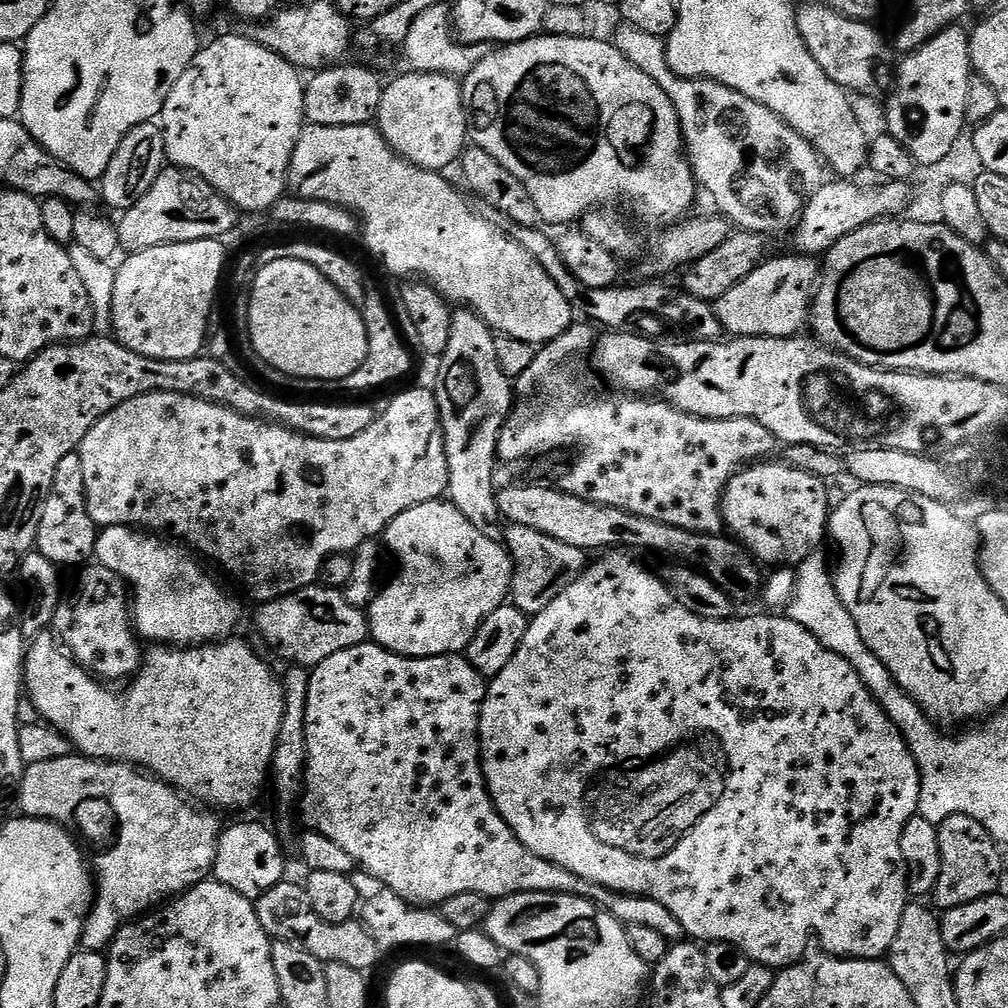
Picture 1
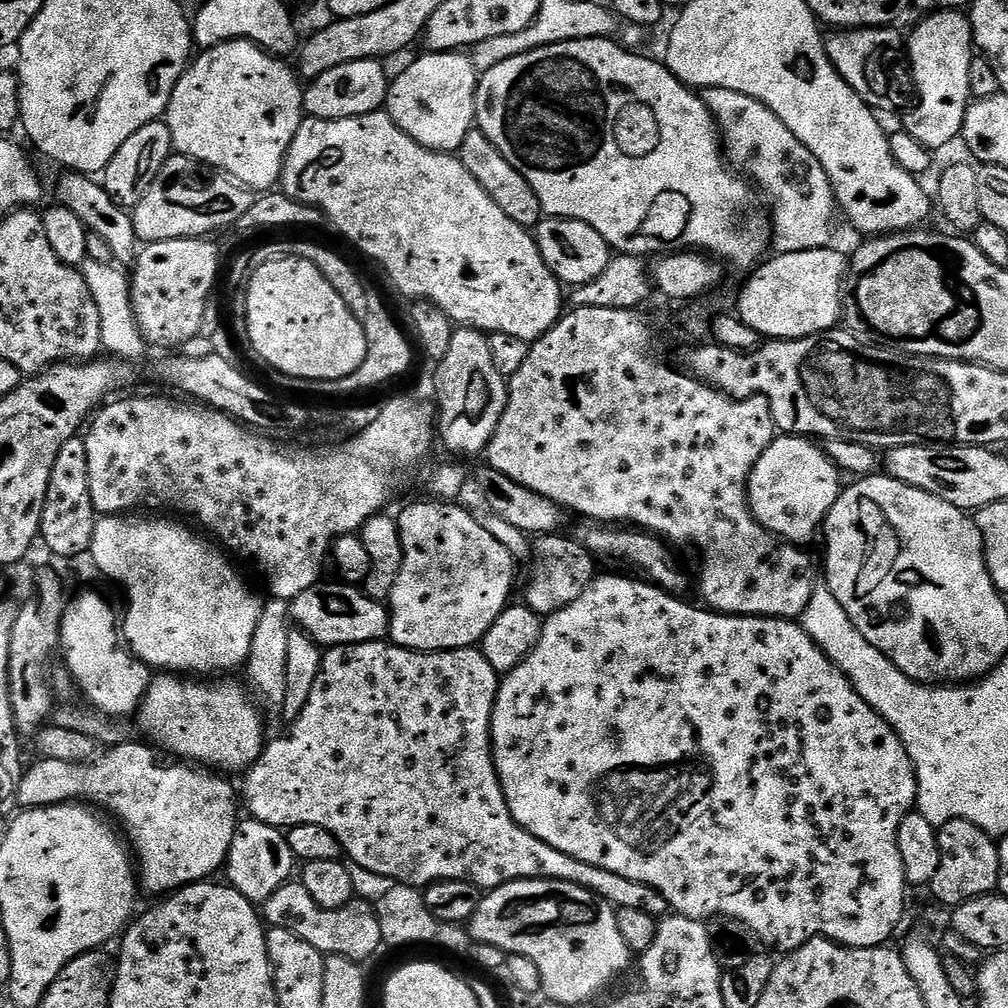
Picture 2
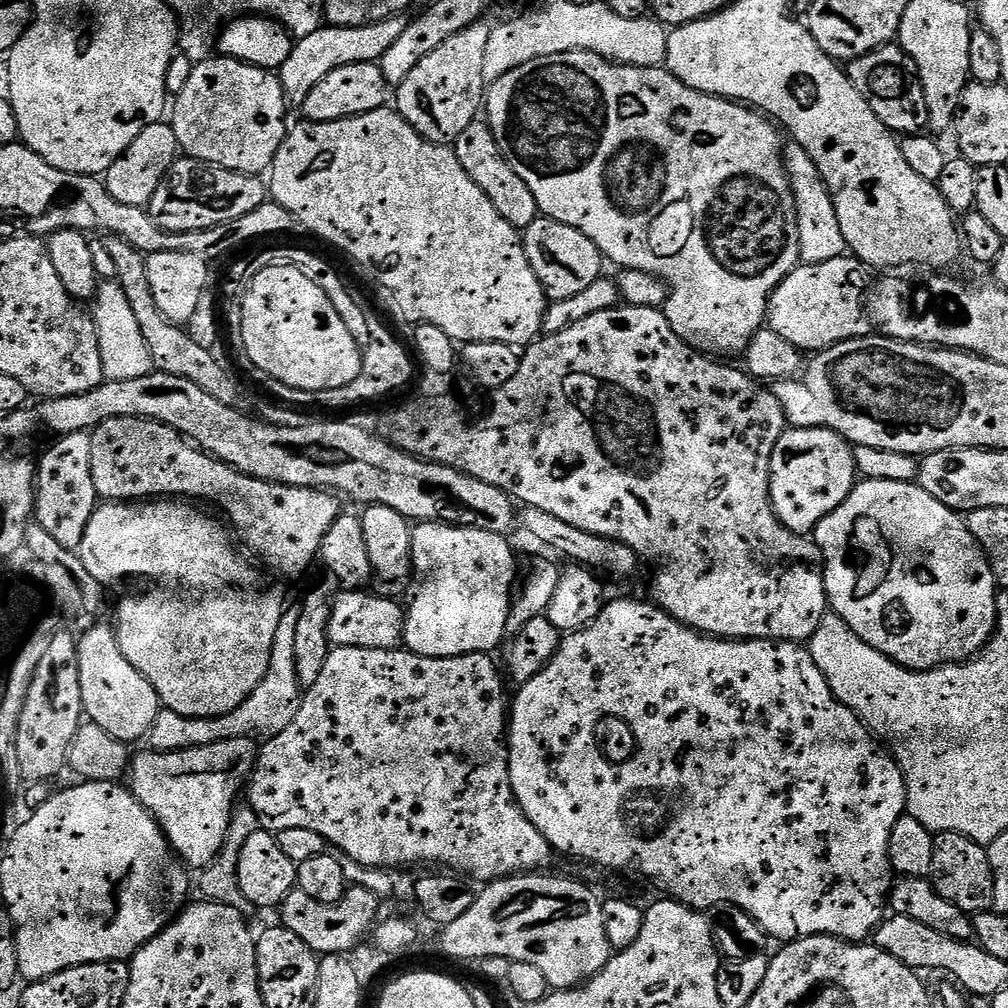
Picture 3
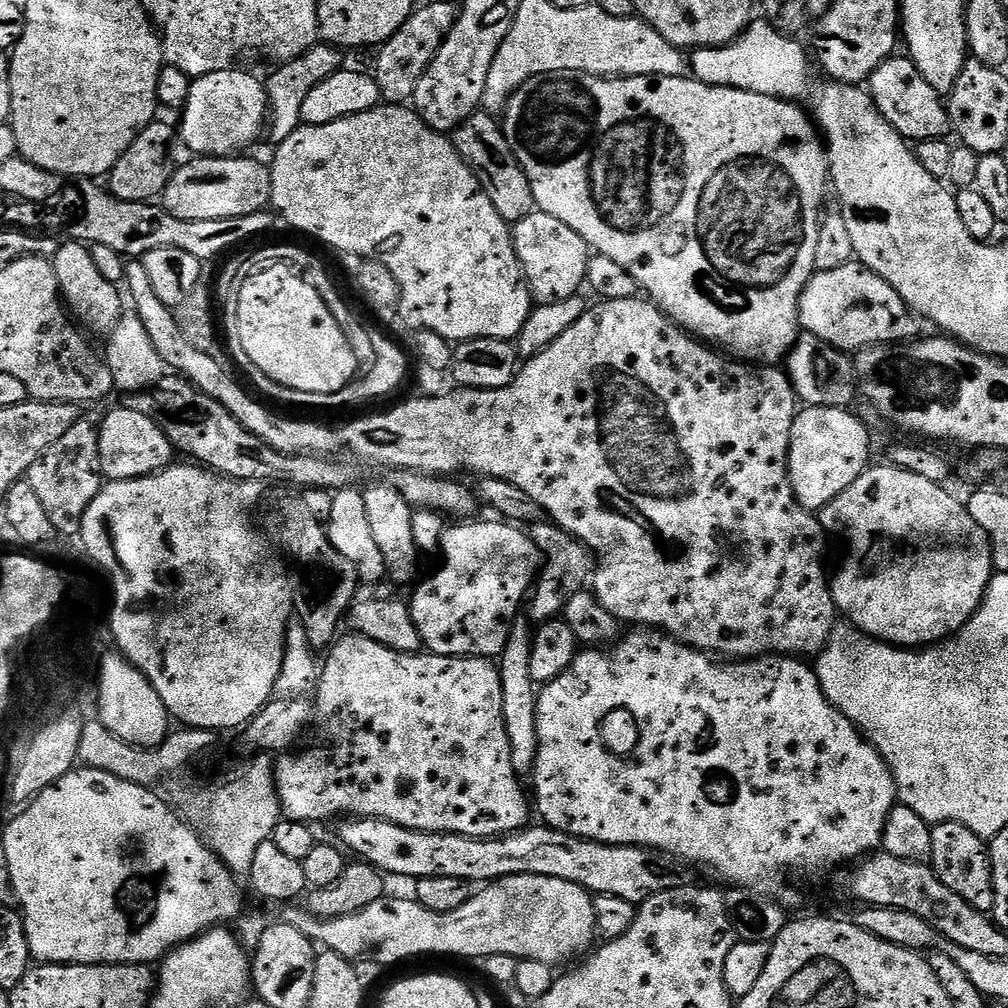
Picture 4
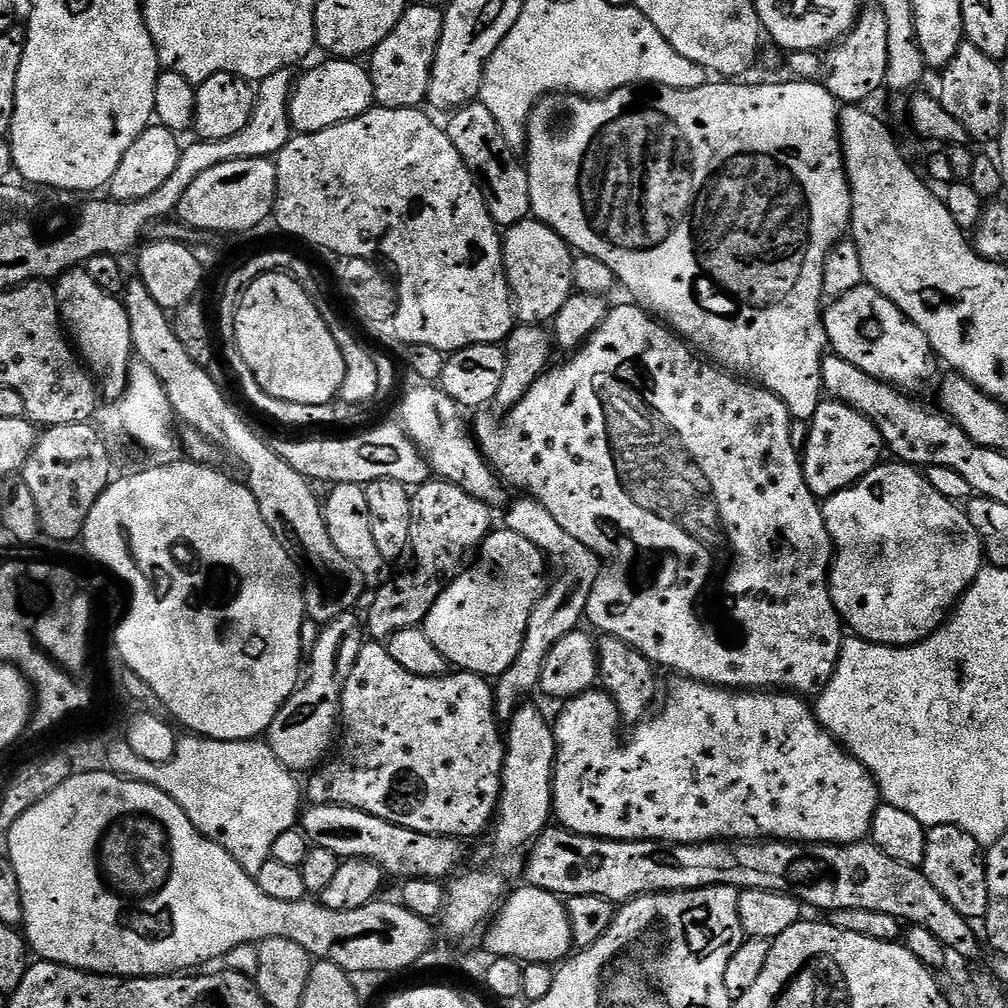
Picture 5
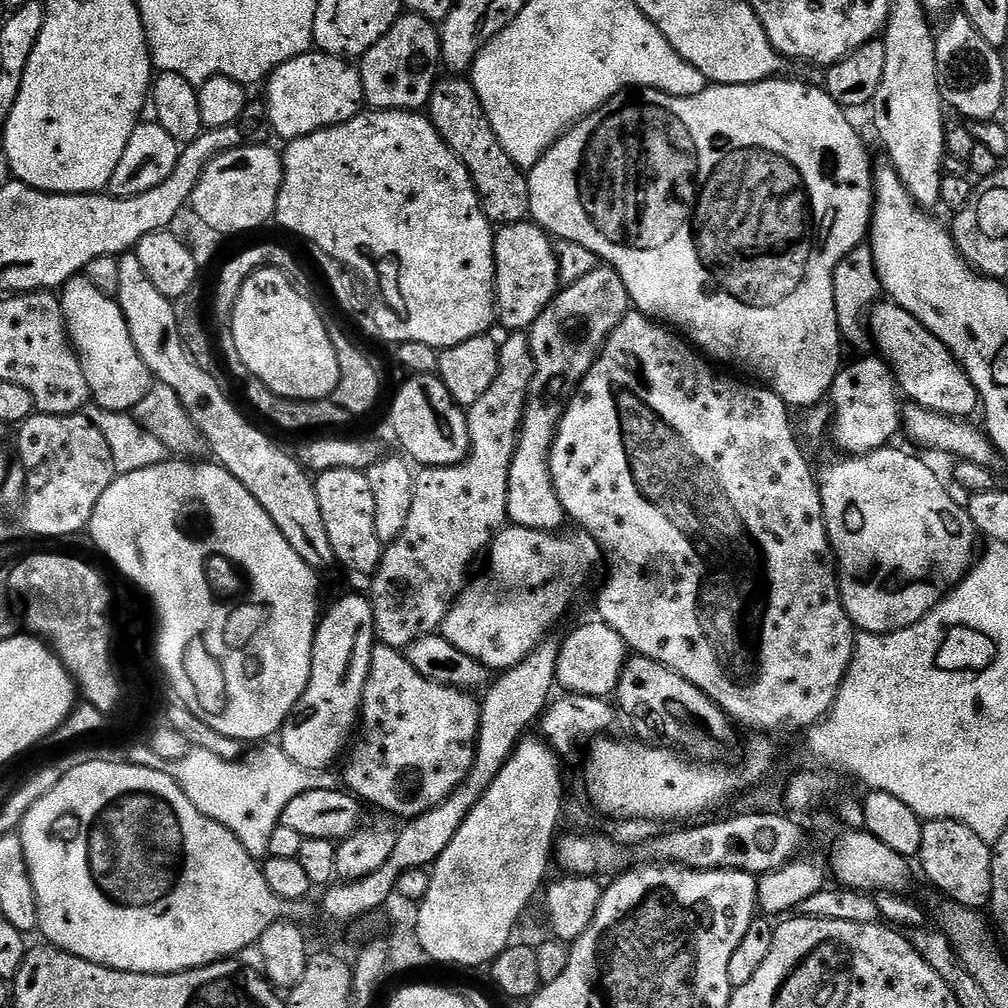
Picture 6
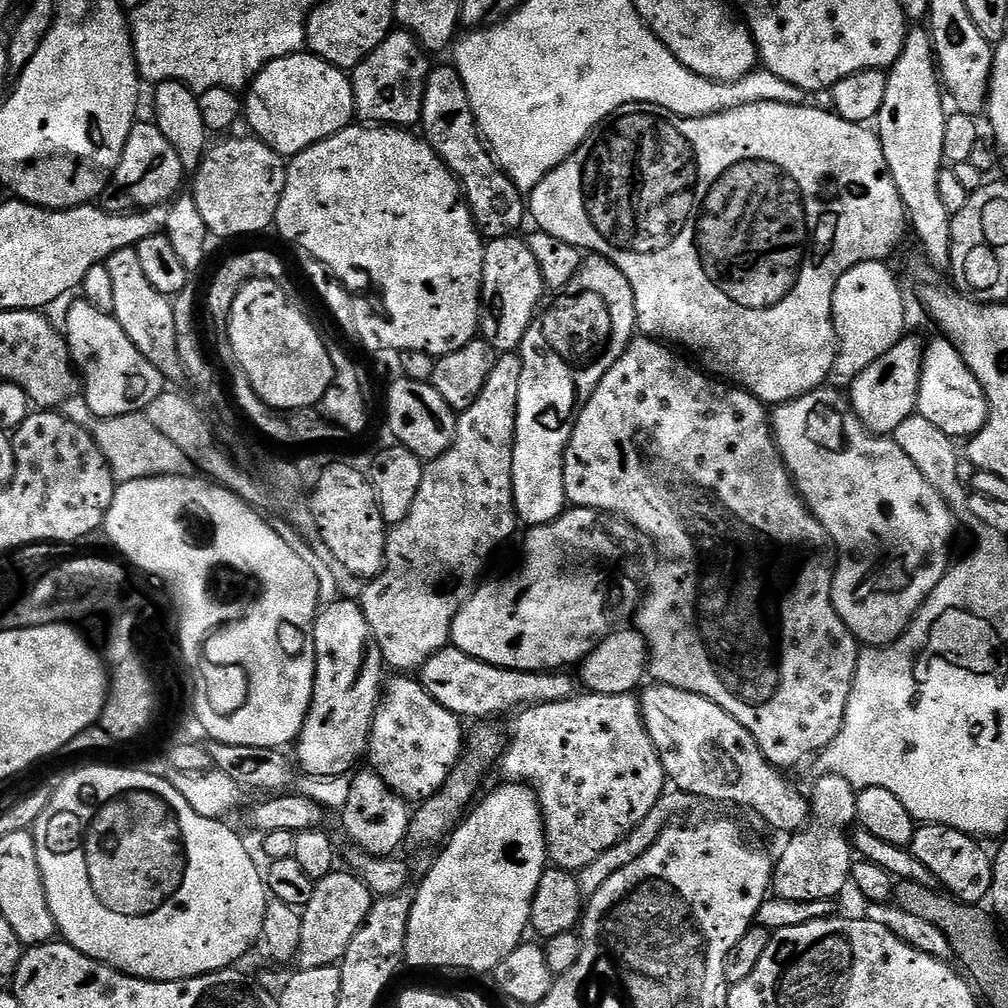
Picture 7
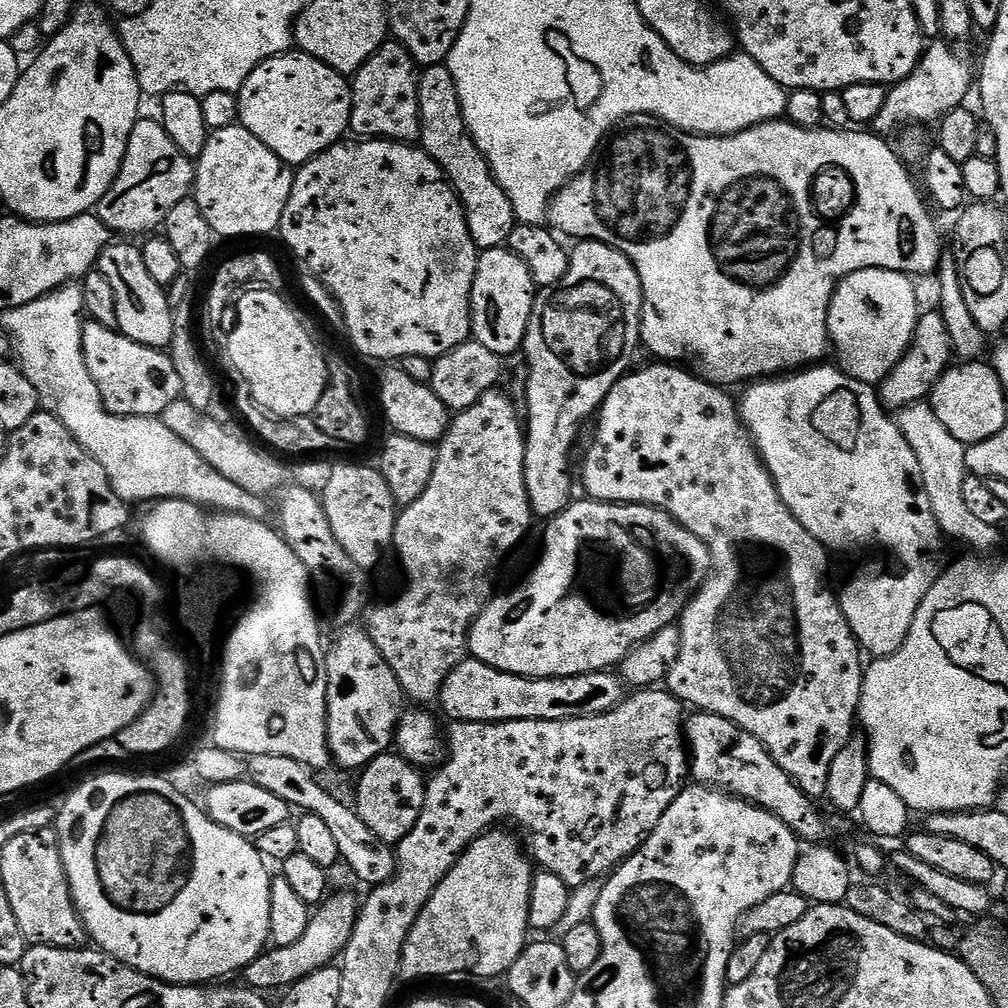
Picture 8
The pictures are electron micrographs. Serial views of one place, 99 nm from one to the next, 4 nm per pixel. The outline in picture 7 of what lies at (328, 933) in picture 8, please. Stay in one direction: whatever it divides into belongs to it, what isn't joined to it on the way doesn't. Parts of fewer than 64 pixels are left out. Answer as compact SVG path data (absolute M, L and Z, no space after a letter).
M334 870L326 878L316 881L314 898L300 912L302 942L298 946L295 963L300 968L314 970L327 964L339 965L354 934L366 922L374 897L361 880L344 870Z

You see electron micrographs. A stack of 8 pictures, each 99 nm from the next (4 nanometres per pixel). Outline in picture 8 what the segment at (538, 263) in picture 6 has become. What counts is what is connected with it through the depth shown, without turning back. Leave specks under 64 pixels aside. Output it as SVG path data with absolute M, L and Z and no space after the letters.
M506 246L486 248L479 253L472 287L472 331L471 339L477 340L494 355L507 358L524 347L524 335L528 329L528 319L534 310L537 286L530 270L518 254Z

